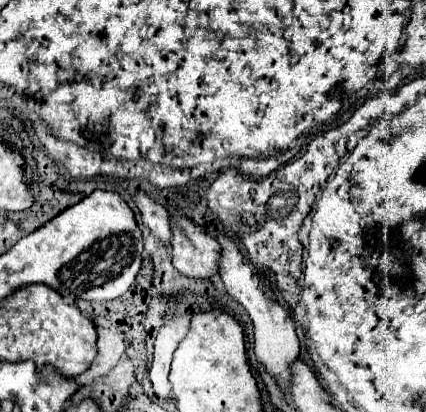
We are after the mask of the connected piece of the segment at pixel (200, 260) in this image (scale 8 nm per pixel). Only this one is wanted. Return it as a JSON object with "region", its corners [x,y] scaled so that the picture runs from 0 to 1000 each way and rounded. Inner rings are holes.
{"region":[[[394,507],[394,527],[399,527],[399,556],[404,556],[404,585],[399,585],[399,600],[404,600],[404,643],[441,667],[441,672],[465,672],[465,677],[488,677],[498,672],[502,663],[512,663],[512,629],[516,629],[516,595],[502,575],[493,575],[479,551],[460,546],[441,522],[432,522],[427,512],[418,507]]]}

